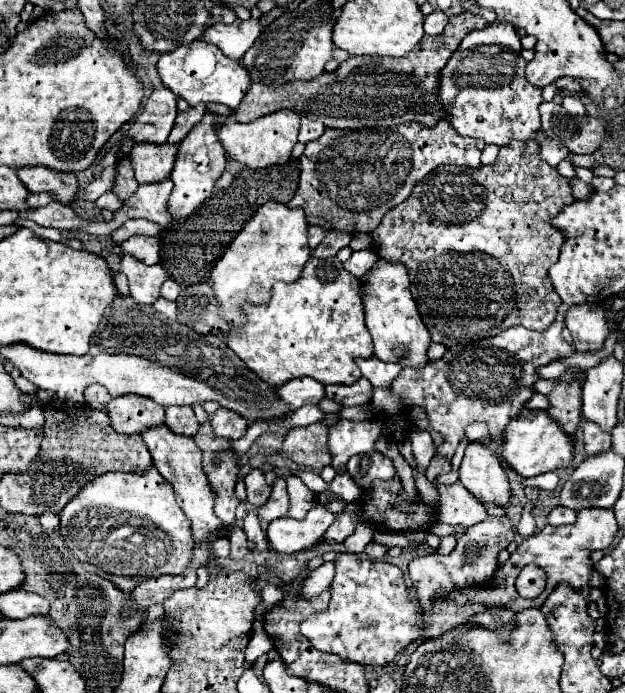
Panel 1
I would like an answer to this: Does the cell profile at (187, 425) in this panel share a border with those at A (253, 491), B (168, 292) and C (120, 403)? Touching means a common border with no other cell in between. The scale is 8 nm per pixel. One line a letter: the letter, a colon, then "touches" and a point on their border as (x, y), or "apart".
A: apart
B: apart
C: touches (165, 416)

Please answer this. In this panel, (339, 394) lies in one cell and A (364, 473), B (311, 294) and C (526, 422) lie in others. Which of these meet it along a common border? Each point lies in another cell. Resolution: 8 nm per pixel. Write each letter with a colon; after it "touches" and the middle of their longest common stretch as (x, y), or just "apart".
A: apart
B: touches (343, 383)
C: apart

